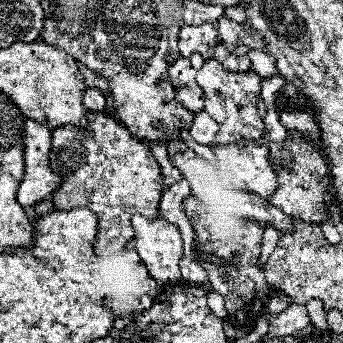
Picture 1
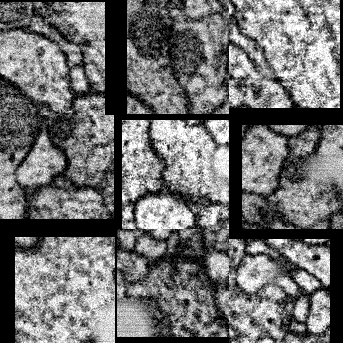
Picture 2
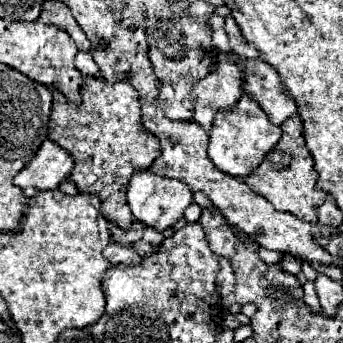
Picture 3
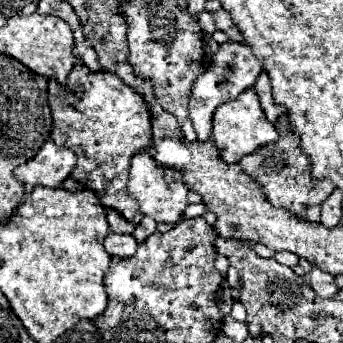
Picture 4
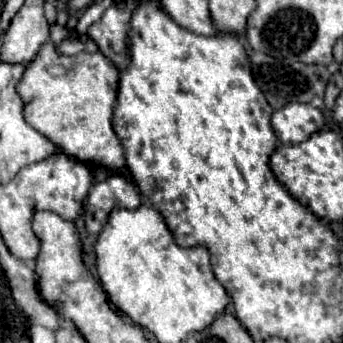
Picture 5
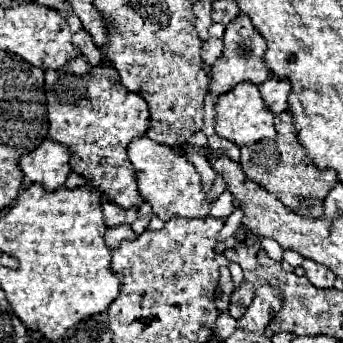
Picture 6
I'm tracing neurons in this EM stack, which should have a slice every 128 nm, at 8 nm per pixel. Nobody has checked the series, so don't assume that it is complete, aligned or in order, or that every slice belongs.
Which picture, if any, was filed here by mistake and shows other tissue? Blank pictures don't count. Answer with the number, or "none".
5

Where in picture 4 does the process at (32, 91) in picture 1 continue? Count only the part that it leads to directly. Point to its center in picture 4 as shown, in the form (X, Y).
(43, 44)

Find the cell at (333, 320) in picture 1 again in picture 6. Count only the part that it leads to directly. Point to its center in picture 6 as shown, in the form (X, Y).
(320, 276)

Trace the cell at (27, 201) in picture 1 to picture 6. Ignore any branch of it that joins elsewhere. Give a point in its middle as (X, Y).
(50, 165)

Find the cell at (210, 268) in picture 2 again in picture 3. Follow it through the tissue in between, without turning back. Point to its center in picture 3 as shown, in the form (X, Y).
(225, 281)

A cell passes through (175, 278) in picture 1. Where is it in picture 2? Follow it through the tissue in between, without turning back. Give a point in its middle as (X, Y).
(163, 219)

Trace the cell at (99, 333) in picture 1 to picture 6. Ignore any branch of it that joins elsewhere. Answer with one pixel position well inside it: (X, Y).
(63, 277)

